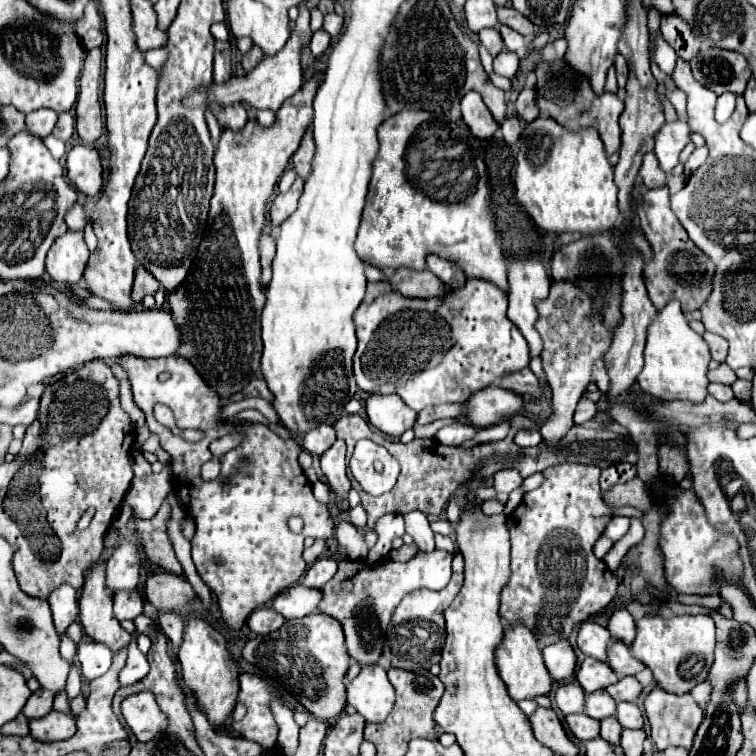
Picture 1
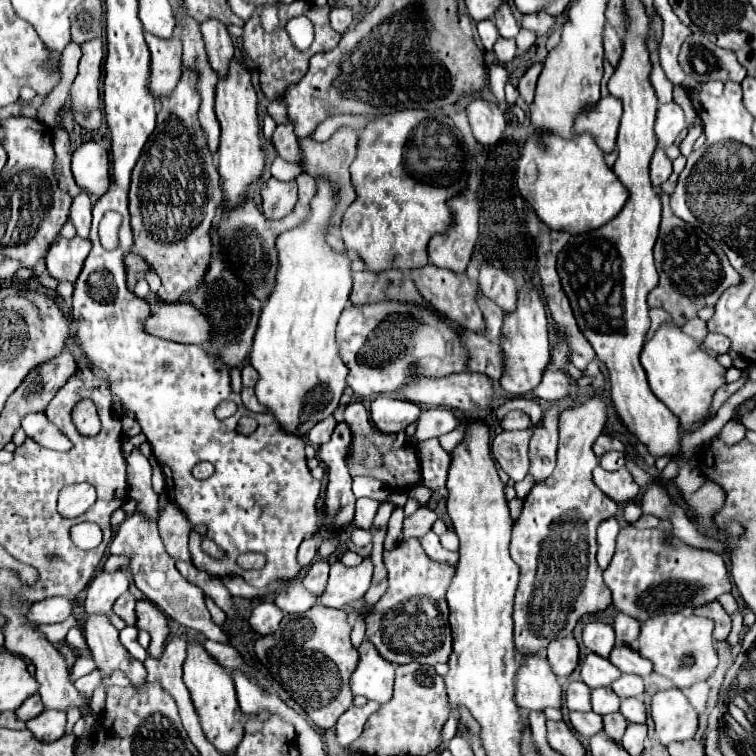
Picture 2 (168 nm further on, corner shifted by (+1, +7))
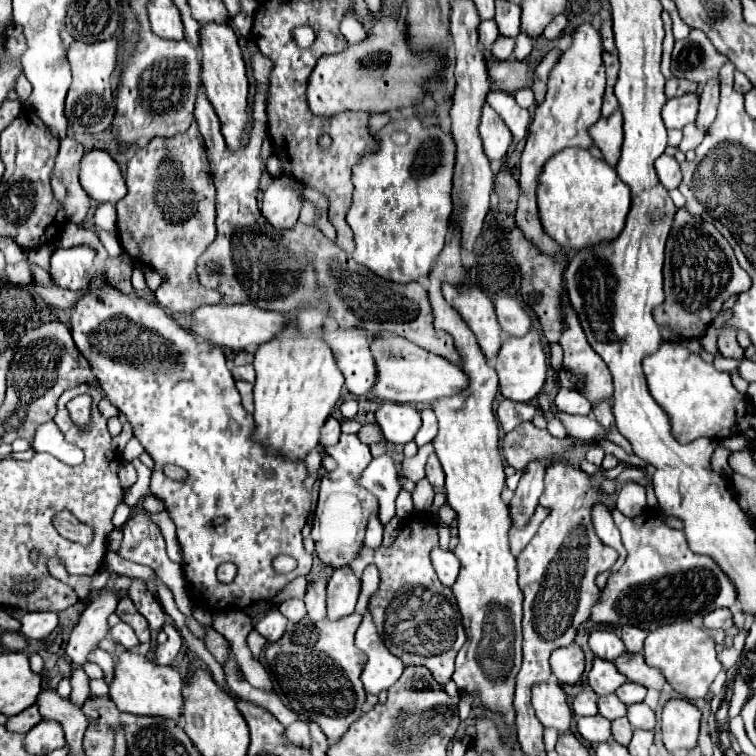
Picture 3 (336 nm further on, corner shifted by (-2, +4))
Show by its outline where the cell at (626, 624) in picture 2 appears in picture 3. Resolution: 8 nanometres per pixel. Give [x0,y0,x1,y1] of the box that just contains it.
[621,626,645,652]

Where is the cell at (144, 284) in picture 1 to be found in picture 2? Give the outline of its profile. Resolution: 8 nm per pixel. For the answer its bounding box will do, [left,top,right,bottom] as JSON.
[124,253,150,291]

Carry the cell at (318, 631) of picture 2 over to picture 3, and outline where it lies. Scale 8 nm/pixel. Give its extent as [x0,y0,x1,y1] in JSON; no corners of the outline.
[265,614,367,740]

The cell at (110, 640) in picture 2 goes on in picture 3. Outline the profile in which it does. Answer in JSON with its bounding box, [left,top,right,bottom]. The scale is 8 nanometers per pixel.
[109,648,183,718]

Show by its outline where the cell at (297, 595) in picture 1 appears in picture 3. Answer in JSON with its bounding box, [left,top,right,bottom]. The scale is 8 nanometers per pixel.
[279,598,307,622]

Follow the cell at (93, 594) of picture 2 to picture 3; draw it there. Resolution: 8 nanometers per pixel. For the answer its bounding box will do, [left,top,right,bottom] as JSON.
[67,588,119,664]

